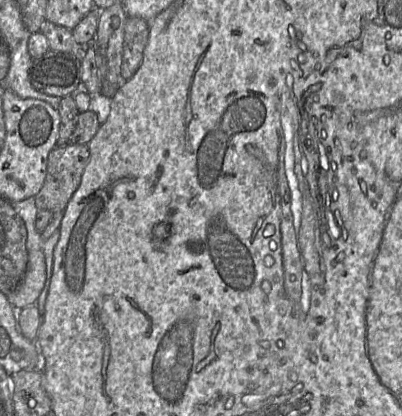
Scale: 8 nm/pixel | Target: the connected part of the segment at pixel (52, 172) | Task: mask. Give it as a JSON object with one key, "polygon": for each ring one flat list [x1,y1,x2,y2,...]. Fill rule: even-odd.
{"polygon":[[73,143,57,145,49,153,45,182,34,197,38,210,65,210,80,185,89,156,88,145]]}

